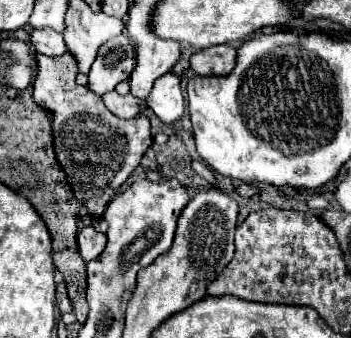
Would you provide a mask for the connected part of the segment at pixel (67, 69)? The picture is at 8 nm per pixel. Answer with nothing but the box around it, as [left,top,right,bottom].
[33,51,153,217]

